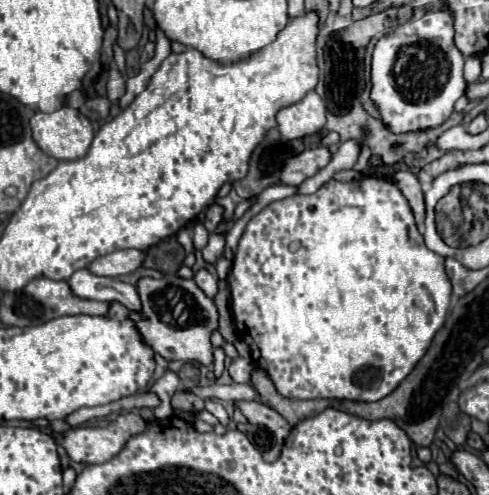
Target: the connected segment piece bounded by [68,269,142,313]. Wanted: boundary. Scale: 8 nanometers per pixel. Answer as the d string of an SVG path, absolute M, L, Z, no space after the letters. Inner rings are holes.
M88 269L76 271L68 279L68 285L70 285L70 291L80 299L104 301L104 303L120 301L122 305L126 305L130 311L136 311L136 313L140 313L140 309L142 309L140 297L132 285L122 283L112 277L92 275Z

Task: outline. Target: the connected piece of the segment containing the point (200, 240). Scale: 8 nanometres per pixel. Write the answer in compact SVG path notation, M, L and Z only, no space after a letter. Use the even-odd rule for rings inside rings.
M197 218L192 220L193 223L193 245L195 249L202 249L207 244L209 237L208 231L205 229L202 222Z

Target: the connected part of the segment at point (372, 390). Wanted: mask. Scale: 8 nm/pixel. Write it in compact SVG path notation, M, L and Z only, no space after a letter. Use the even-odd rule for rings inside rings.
M364 177L350 183L330 179L312 195L292 195L288 199L274 201L268 207L264 207L246 225L246 231L238 243L236 257L232 261L228 285L232 293L234 323L238 333L250 345L254 363L272 377L280 395L290 399L320 399L320 397L326 399L328 397L328 399L350 399L350 401L358 401L358 399L380 401L382 397L392 393L398 387L398 383L414 369L420 357L424 357L436 331L444 325L450 303L452 303L452 285L444 271L444 257L432 253L424 245L424 239L416 229L414 213L406 197L390 179L380 179L380 177ZM372 373L378 373L376 381L370 379Z

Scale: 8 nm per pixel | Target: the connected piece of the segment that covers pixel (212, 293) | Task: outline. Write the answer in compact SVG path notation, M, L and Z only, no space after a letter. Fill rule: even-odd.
M202 269L202 271L198 271L198 273L194 275L194 281L196 281L196 285L198 285L208 297L216 297L216 293L218 293L218 279L216 279L212 273L208 273L206 269Z

